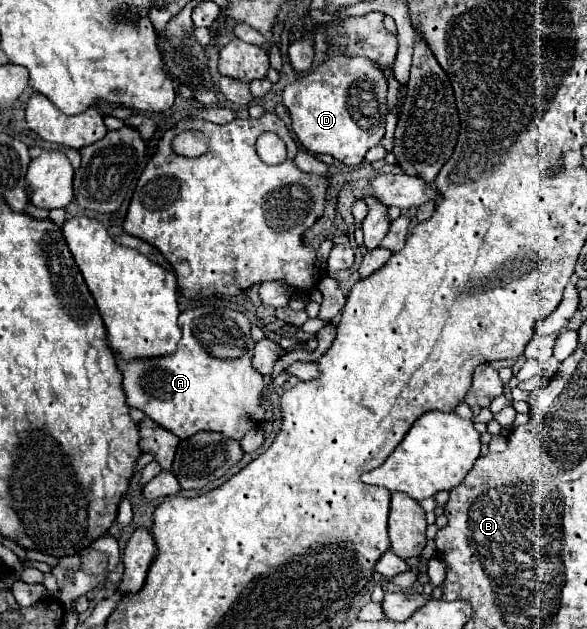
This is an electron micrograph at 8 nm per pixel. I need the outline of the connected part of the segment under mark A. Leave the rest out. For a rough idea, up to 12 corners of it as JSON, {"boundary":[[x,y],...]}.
{"boundary":[[240,311],[180,313],[174,355],[118,361],[128,407],[188,439],[266,415]]}

